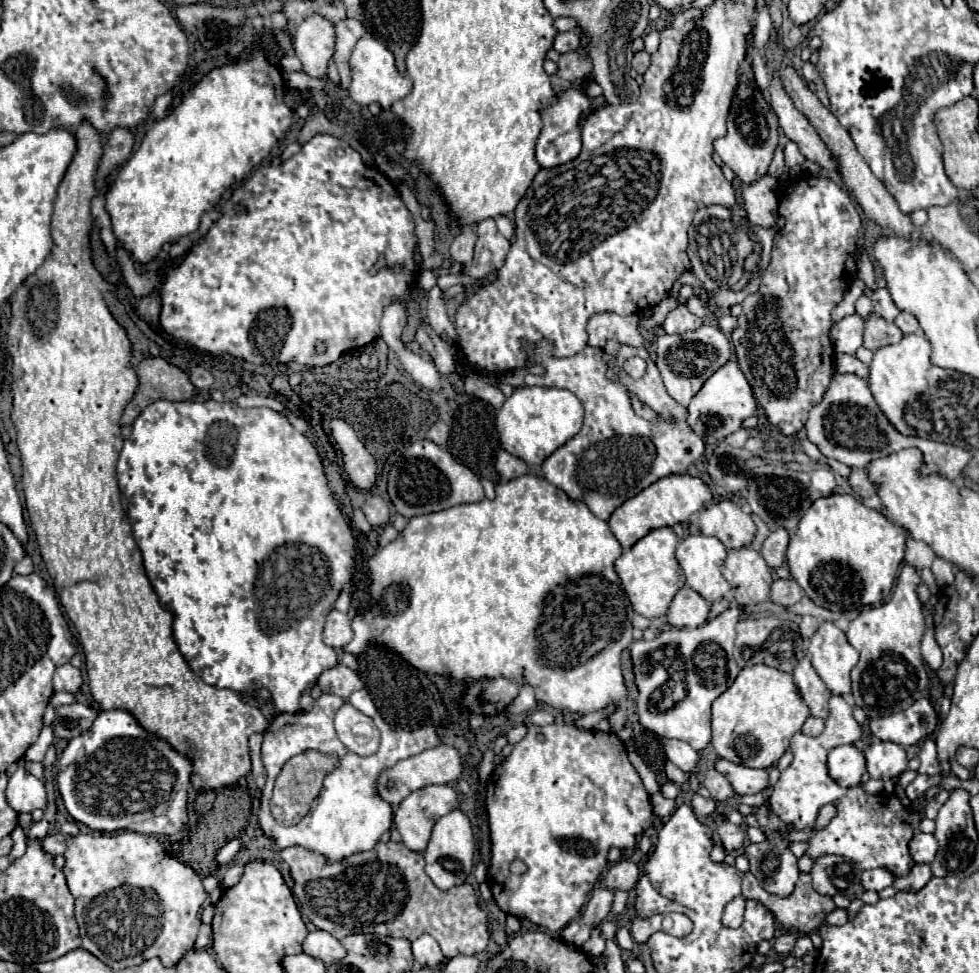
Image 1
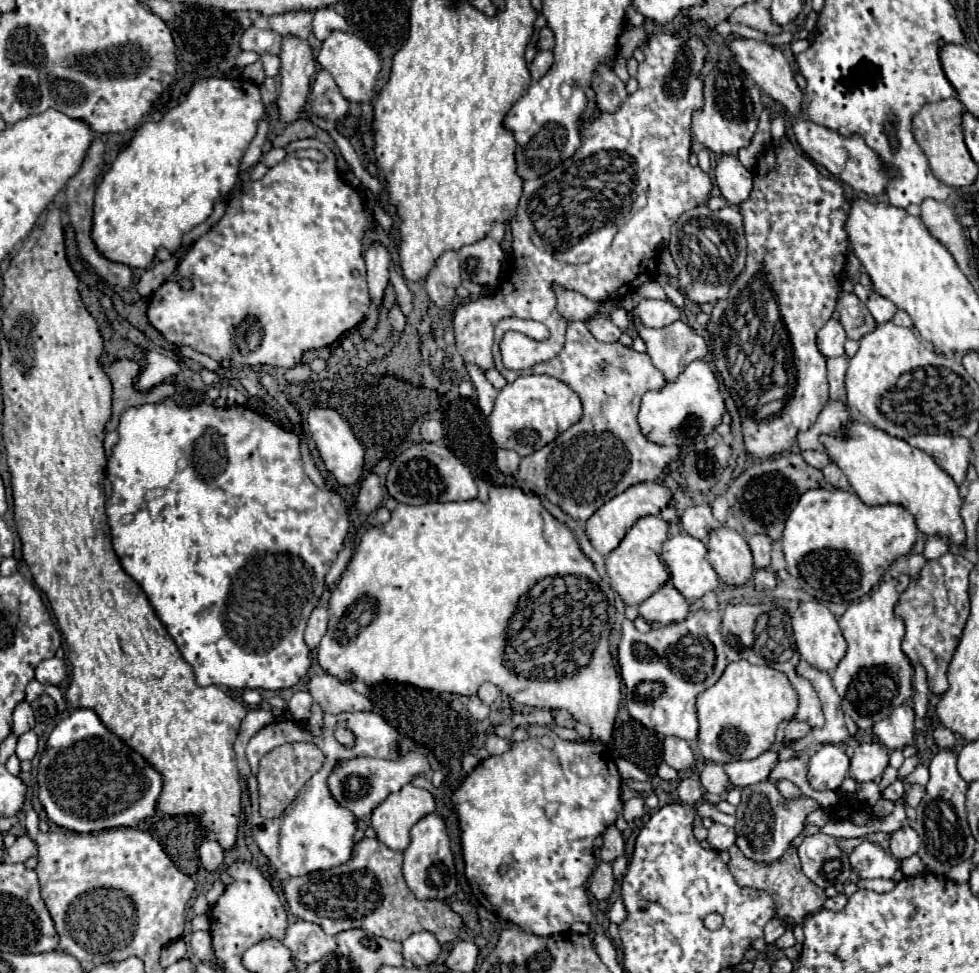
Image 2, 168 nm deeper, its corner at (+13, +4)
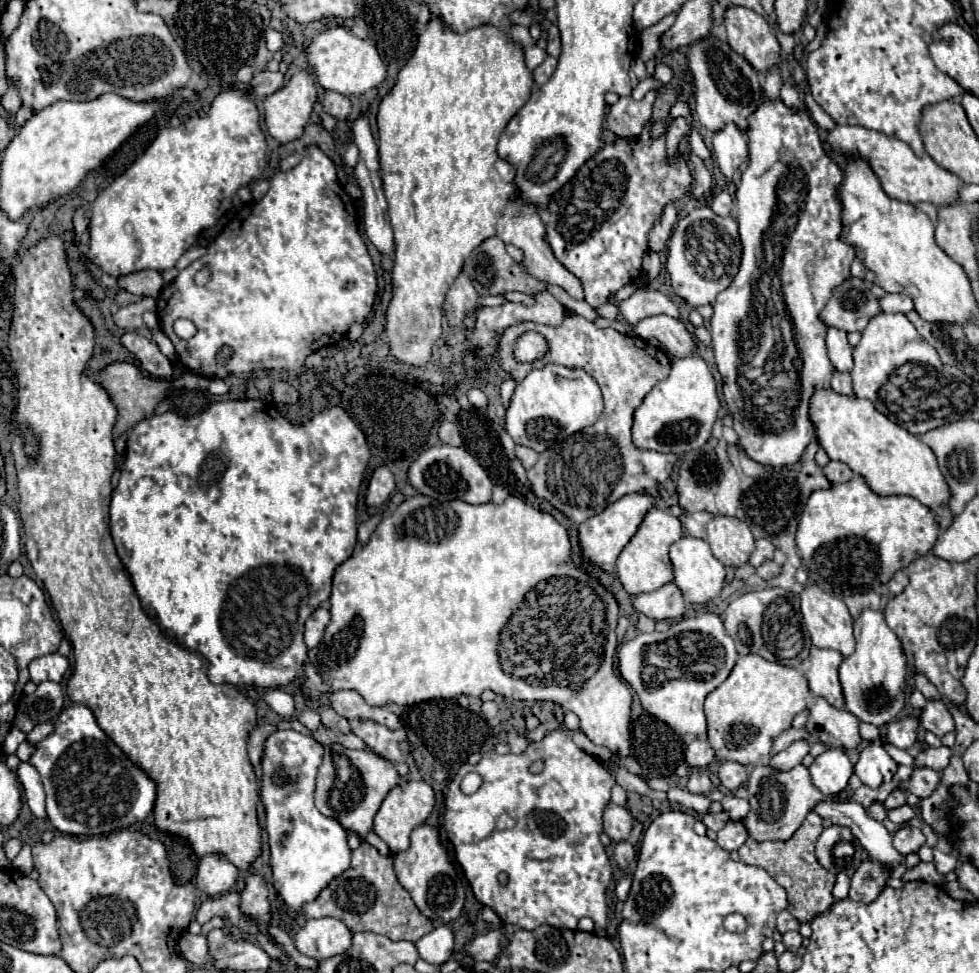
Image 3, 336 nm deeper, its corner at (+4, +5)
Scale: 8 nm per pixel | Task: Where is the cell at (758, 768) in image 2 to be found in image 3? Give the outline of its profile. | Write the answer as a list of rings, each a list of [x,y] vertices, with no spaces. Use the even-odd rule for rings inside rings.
[[[799,739],[785,751],[771,757],[769,765],[773,765],[773,769],[793,769],[795,765],[799,765],[803,761],[803,757],[809,753],[809,749],[811,749],[811,743],[807,739]]]

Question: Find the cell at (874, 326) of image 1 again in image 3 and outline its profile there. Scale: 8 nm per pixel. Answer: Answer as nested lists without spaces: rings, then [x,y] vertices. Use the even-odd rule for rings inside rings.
[[[849,277],[833,289],[831,299],[821,311],[821,321],[827,327],[843,331],[861,331],[869,323],[869,317],[881,311],[879,301],[863,279]]]

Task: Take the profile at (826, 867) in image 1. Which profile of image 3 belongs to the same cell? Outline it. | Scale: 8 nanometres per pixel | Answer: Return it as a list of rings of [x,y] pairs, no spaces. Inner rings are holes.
[[[831,825],[831,827],[823,829],[823,833],[821,833],[819,841],[817,841],[815,855],[817,855],[819,863],[825,869],[829,869],[829,871],[837,871],[835,869],[835,861],[833,861],[833,847],[835,847],[837,841],[851,841],[851,843],[855,843],[855,837],[853,837],[853,833],[851,833],[849,827]]]

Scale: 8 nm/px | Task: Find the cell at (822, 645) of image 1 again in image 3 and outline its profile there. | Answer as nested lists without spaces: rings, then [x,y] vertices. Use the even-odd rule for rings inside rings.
[[[807,585],[801,593],[801,613],[805,619],[805,625],[811,633],[811,641],[815,647],[821,649],[837,649],[843,657],[849,657],[849,653],[853,653],[855,649],[855,637],[853,637],[853,619],[849,615],[847,605],[835,597],[825,593],[821,587],[817,585]]]

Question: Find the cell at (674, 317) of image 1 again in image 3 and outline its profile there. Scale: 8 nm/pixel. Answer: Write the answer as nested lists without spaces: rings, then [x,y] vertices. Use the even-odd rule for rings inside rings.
[[[637,289],[629,299],[619,301],[619,313],[623,315],[623,319],[631,325],[635,325],[637,321],[651,317],[651,315],[659,315],[665,313],[669,317],[679,317],[679,309],[677,305],[663,293],[653,291],[653,289]]]

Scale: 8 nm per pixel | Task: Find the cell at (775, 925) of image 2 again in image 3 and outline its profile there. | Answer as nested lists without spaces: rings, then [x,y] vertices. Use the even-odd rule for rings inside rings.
[[[781,911],[777,915],[777,931],[781,933],[787,933],[791,929],[799,929],[799,921],[789,913],[789,911]]]

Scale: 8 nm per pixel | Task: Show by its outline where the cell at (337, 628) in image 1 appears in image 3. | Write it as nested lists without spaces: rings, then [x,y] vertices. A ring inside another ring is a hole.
[[[321,605],[319,609],[315,609],[309,619],[305,621],[305,645],[309,649],[317,647],[323,633],[325,633],[325,625],[329,623],[329,607]]]

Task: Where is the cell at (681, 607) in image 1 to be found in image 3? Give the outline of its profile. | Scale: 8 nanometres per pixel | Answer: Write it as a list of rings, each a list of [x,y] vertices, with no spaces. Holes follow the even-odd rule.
[[[667,583],[657,591],[639,593],[633,597],[633,607],[655,621],[681,619],[685,611],[685,599],[675,583]]]

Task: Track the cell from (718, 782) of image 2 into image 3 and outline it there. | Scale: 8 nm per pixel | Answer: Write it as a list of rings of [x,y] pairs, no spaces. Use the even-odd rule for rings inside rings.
[[[725,761],[721,763],[719,767],[719,779],[721,779],[721,785],[729,791],[735,791],[739,789],[745,781],[747,781],[747,767],[741,765],[741,763],[733,763],[733,761]]]

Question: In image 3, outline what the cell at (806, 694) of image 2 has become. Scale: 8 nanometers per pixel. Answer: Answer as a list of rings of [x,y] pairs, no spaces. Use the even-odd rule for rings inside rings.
[[[821,697],[809,711],[811,715],[805,729],[809,731],[811,743],[821,741],[829,747],[841,749],[857,749],[861,745],[863,739],[859,735],[859,721],[849,711],[839,711]]]

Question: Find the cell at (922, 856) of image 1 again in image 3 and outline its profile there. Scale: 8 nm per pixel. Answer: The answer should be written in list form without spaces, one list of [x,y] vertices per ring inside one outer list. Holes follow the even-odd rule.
[[[911,825],[901,827],[895,835],[893,835],[893,847],[901,853],[901,855],[909,855],[919,851],[919,847],[925,845],[925,835]]]

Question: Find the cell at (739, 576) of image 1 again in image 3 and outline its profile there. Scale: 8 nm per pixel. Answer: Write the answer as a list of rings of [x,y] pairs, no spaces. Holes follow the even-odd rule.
[[[713,515],[707,523],[707,539],[713,555],[727,567],[741,567],[755,549],[755,539],[745,521],[727,515]]]

